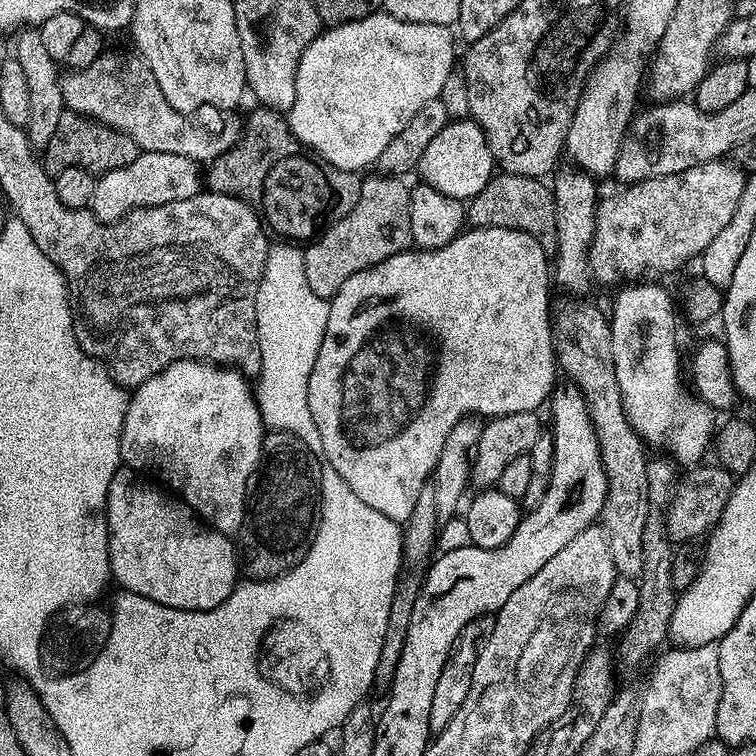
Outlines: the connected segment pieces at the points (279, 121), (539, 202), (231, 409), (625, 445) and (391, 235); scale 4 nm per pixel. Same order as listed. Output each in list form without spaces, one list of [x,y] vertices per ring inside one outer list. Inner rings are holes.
[[[256,106],[256,109],[248,116],[244,128],[239,133],[238,139],[234,145],[235,150],[223,152],[219,158],[211,161],[206,168],[206,188],[209,192],[224,192],[228,196],[236,196],[242,186],[248,190],[254,190],[270,160],[270,150],[286,150],[290,148],[290,138],[292,131],[288,129],[287,119],[281,113],[275,110],[265,110],[263,107]],[[236,151],[244,155],[244,160]]]
[[[496,174],[481,192],[466,204],[466,220],[472,228],[509,228],[530,234],[544,251],[555,253],[558,242],[556,199],[551,187],[534,176]]]
[[[175,360],[154,374],[154,378],[146,378],[146,382],[131,393],[128,407],[124,409],[120,459],[133,472],[149,472],[144,474],[157,476],[152,478],[161,485],[169,484],[164,486],[189,505],[208,527],[232,538],[239,533],[244,521],[246,497],[252,475],[260,465],[265,435],[264,419],[256,405],[253,385],[243,372],[231,366],[209,364],[206,360]]]
[[[568,298],[554,312],[554,347],[556,362],[561,373],[576,385],[586,402],[594,434],[598,438],[602,466],[606,470],[608,493],[602,513],[602,527],[608,535],[610,554],[614,558],[617,573],[639,577],[644,570],[642,542],[648,517],[648,487],[646,466],[650,459],[646,445],[630,426],[630,418],[624,409],[622,394],[618,390],[618,378],[614,374],[614,350],[612,349],[612,325],[595,306],[584,298]]]
[[[375,175],[361,182],[352,209],[348,208],[341,220],[329,224],[303,249],[306,282],[310,282],[310,290],[314,290],[318,298],[331,301],[332,296],[342,290],[346,278],[354,278],[354,274],[413,247],[409,185],[404,185],[405,181],[398,176]]]

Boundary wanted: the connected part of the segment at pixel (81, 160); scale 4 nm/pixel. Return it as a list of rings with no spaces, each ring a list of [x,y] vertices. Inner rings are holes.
[[[66,110],[54,129],[50,142],[42,150],[42,163],[49,176],[53,178],[62,174],[62,170],[70,170],[70,166],[78,166],[93,174],[103,174],[110,170],[118,170],[118,166],[134,162],[134,158],[140,153],[140,147],[126,134],[94,118]]]

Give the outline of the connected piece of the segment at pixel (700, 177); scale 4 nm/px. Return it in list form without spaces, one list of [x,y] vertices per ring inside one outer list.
[[[724,158],[711,160],[702,166],[682,170],[682,174],[639,180],[636,184],[621,187],[617,196],[601,199],[596,210],[594,242],[589,248],[591,279],[596,284],[620,286],[641,278],[660,278],[663,272],[676,272],[687,260],[700,258],[710,242],[722,234],[730,218],[734,218],[738,198],[742,198],[746,173],[735,163],[728,162]]]

